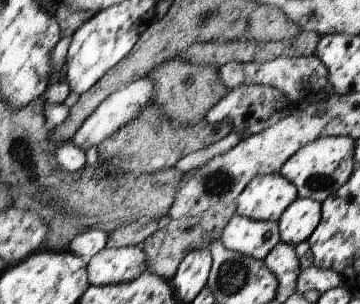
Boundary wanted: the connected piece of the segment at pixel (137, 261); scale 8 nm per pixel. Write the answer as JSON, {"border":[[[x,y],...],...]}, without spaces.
{"border":[[[140,245],[104,248],[88,261],[89,284],[126,284],[148,271],[148,258]]]}

